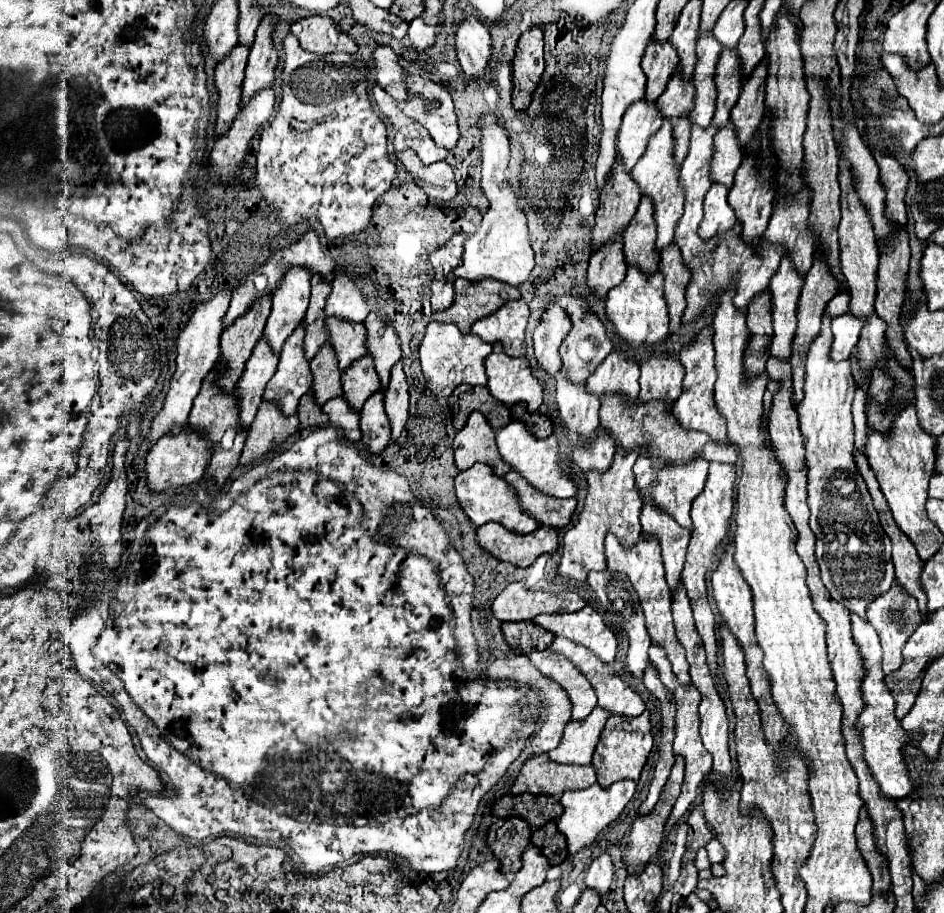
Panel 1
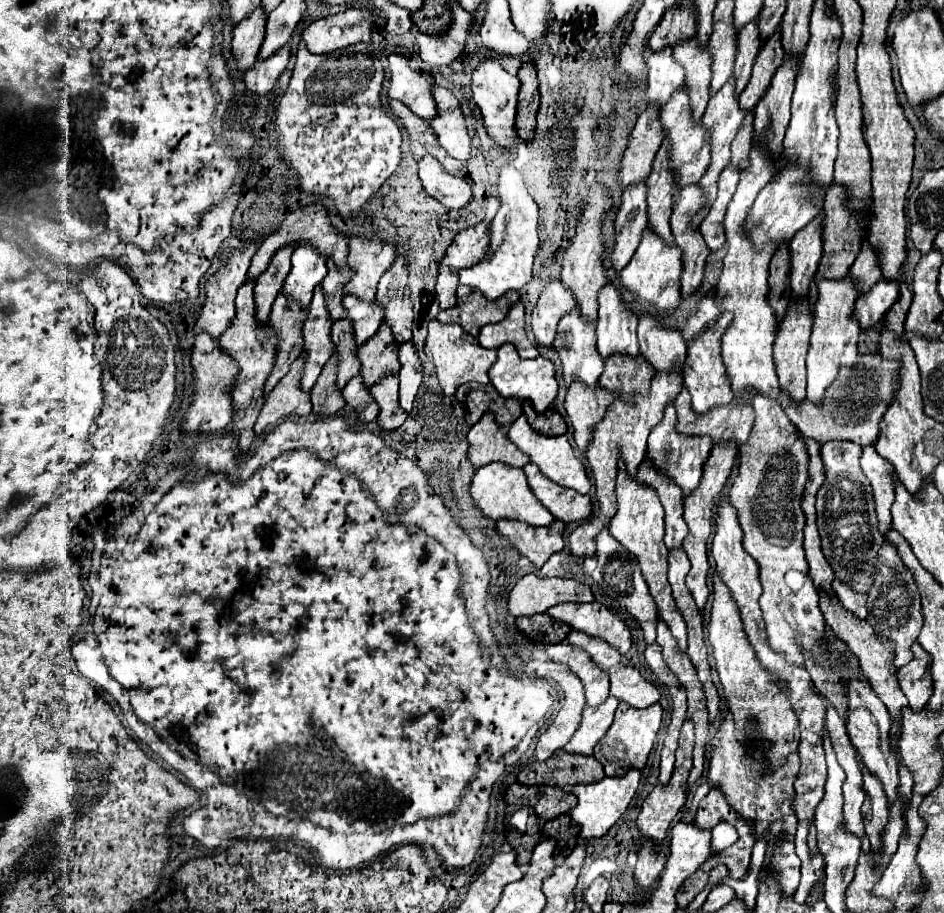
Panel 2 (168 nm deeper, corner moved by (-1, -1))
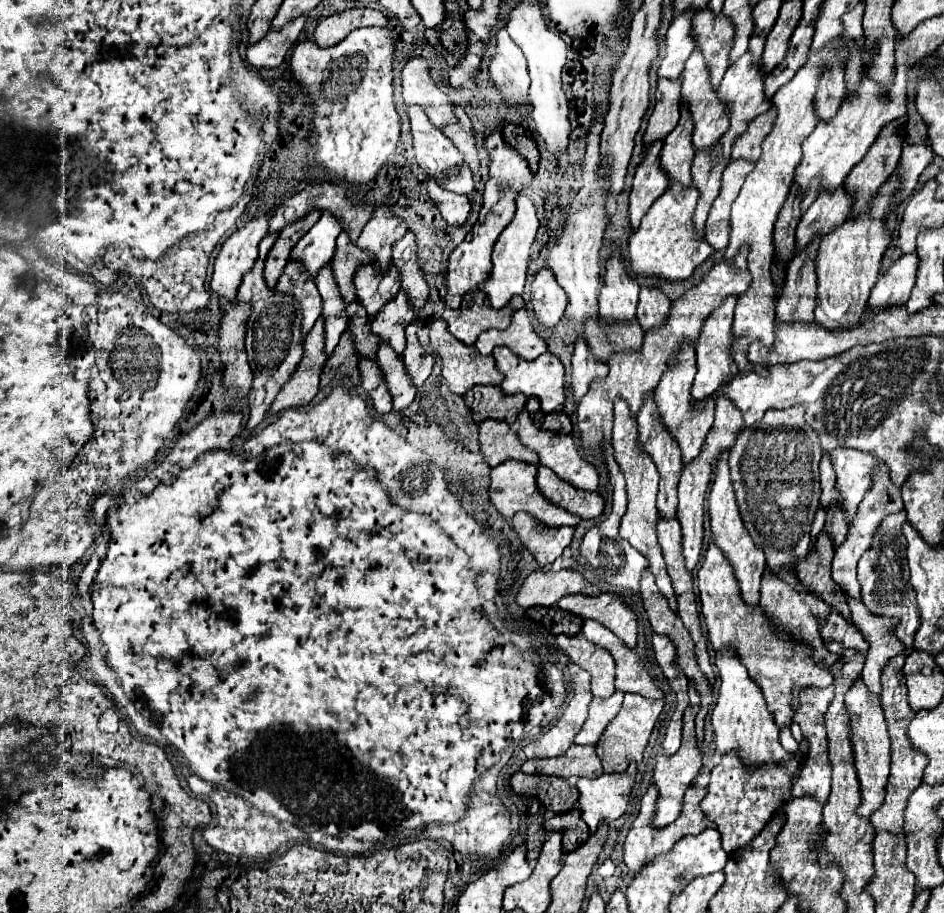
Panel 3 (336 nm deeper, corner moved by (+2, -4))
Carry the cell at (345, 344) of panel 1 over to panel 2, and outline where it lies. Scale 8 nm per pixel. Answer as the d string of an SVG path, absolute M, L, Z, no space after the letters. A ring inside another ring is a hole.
M345 296L343 306L345 306L349 318L353 320L355 338L359 340L359 344L363 344L367 338L371 338L377 332L379 324L383 322L383 306L377 300L367 302L357 296Z

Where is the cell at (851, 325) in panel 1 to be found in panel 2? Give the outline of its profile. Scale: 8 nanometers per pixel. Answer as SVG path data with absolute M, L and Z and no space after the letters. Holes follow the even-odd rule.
M879 280L867 294L861 294L855 304L855 318L859 320L861 328L867 330L877 324L895 304L899 294L901 286L897 284L897 280Z

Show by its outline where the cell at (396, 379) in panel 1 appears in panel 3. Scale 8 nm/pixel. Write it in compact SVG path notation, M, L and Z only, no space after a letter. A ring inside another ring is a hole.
M416 325L406 327L406 349L402 353L402 359L404 359L404 369L406 369L412 385L420 387L428 379L434 359L432 359L432 355L422 351L422 347L416 339Z

